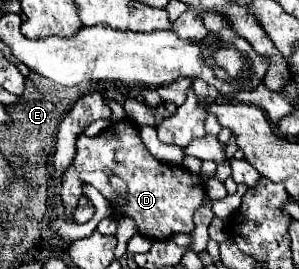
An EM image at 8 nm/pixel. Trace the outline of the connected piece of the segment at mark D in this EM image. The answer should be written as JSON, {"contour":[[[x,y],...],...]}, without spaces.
{"contour":[[[122,119],[118,123],[112,123],[108,129],[104,129],[96,137],[80,135],[78,139],[78,153],[72,163],[72,167],[66,171],[64,183],[62,183],[62,203],[66,209],[66,217],[72,217],[72,211],[76,209],[78,201],[64,201],[70,199],[70,195],[80,197],[84,185],[96,187],[106,199],[112,197],[114,189],[110,189],[110,177],[122,177],[126,183],[126,203],[122,213],[116,213],[116,219],[128,217],[136,223],[136,231],[142,237],[154,239],[154,241],[166,241],[176,233],[192,233],[194,231],[194,213],[202,207],[202,201],[206,197],[204,181],[190,173],[184,165],[168,165],[164,161],[158,161],[146,145],[142,145],[142,139],[138,137],[138,125],[130,119]]]}

